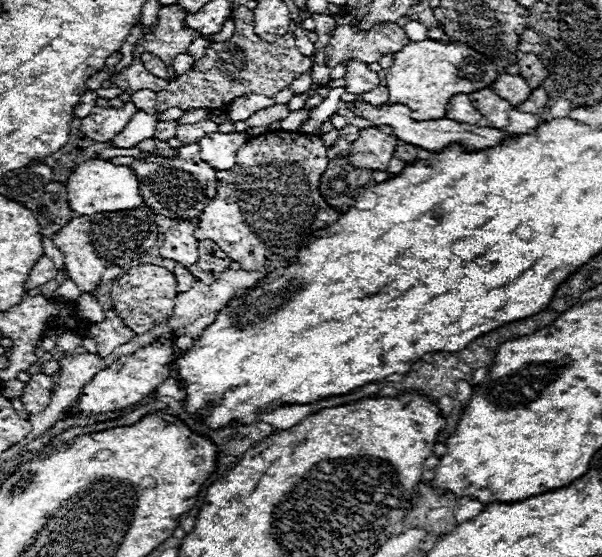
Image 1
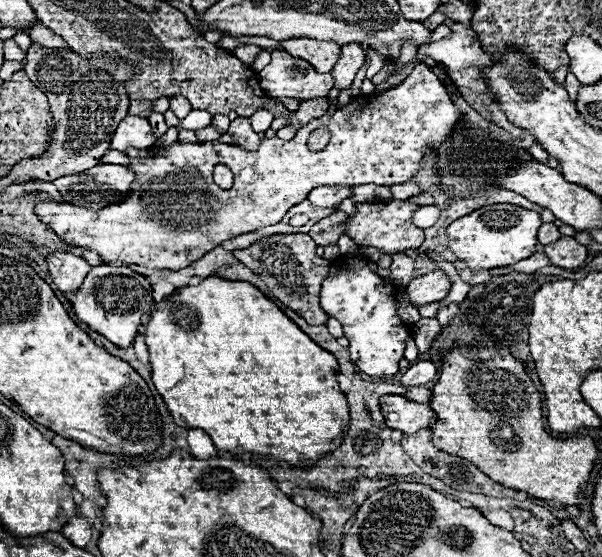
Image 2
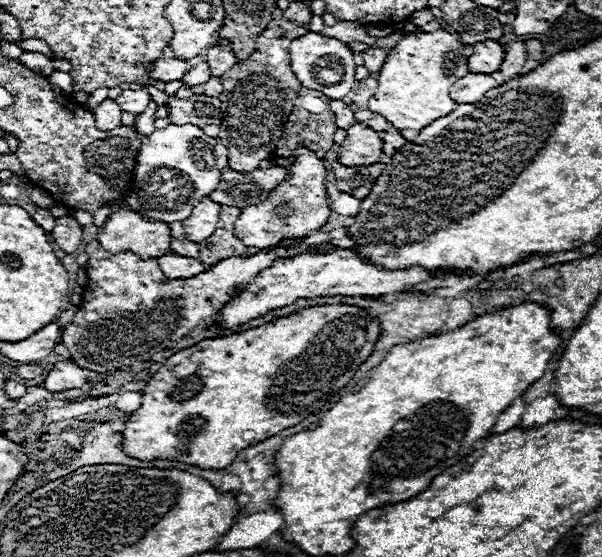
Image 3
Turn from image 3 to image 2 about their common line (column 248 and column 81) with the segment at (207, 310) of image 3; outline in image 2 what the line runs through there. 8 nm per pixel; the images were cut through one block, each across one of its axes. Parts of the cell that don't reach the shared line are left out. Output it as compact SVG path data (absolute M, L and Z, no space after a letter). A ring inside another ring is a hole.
M52 252L46 258L50 276L60 292L74 292L80 288L80 282L84 280L84 274L92 268L82 256L76 256L72 252Z

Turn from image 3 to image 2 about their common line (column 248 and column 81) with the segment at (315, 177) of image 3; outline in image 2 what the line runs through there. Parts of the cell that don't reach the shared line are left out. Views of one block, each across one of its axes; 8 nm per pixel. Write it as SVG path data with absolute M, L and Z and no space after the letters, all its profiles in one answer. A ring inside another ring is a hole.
M418 64L410 76L396 88L378 94L362 94L352 98L344 108L338 108L332 116L324 114L314 118L306 126L302 126L292 140L280 138L262 138L258 150L244 150L240 146L230 146L222 142L202 142L202 144L182 144L174 142L170 148L156 150L136 150L128 148L124 154L132 160L128 170L136 174L128 196L120 202L114 202L106 208L92 210L86 206L72 206L56 200L40 200L34 206L36 216L54 230L64 242L72 246L82 246L84 250L98 252L106 262L124 262L138 264L146 268L172 268L178 270L182 266L190 266L206 252L216 248L228 238L234 238L244 232L252 232L260 226L280 222L286 212L308 198L310 190L316 186L336 186L336 184L404 184L410 182L414 174L418 174L422 158L432 150L434 154L442 146L442 142L454 132L452 128L460 120L462 112L450 100L444 84L438 76L426 66ZM326 124L330 130L330 142L320 152L310 152L306 148L306 138L316 126ZM216 164L226 164L234 172L234 186L230 190L216 188L212 174Z

